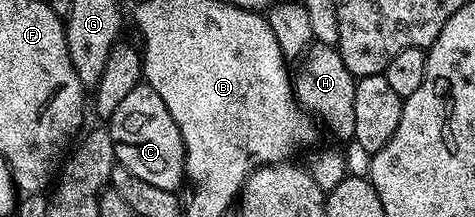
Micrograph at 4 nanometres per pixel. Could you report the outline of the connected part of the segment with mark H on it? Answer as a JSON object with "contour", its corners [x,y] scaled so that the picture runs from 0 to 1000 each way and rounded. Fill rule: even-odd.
{"contour":[[[663,189],[632,272],[629,300],[629,341],[625,323],[617,378],[623,465],[657,539],[676,571],[680,562],[709,641],[741,650],[749,608],[743,475],[752,369],[726,304],[712,226]]]}

